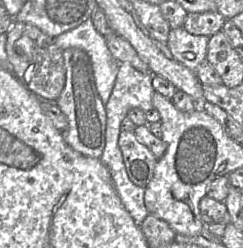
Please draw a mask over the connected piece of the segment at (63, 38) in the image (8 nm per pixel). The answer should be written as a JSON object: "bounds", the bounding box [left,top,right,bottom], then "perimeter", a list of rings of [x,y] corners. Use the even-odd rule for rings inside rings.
{"bounds":[54,19,120,105],"perimeter":[[[91,19],[54,38],[62,50],[67,48],[83,49],[90,57],[97,91],[106,105],[112,93],[120,63],[111,54],[105,37],[94,27]]]}

